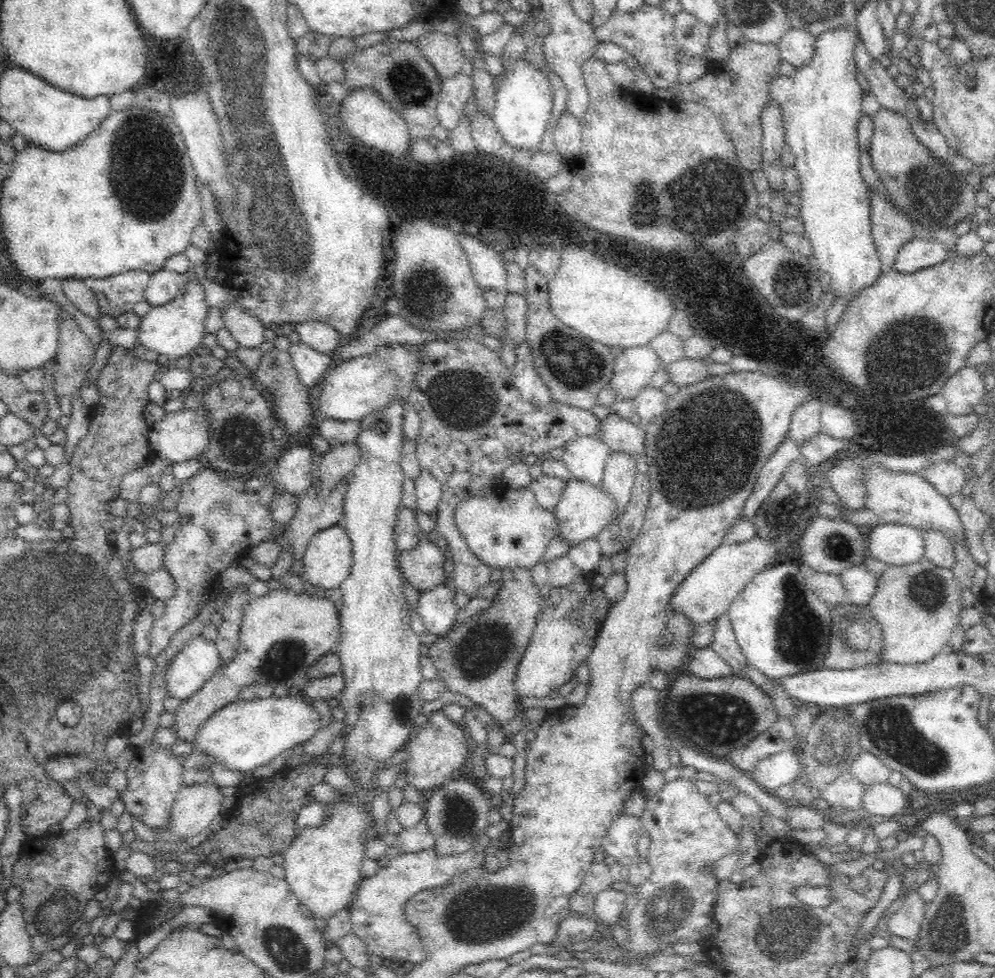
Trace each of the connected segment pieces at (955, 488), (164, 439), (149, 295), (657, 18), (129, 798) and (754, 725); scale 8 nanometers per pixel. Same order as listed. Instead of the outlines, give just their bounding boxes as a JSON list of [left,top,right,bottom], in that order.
[[920,460,968,497],[148,406,212,462],[146,269,190,307],[593,3,682,90],[119,732,187,833],[662,668,776,760]]

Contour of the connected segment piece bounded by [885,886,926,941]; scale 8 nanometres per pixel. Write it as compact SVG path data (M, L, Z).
M918 887L902 895L903 906L897 912L892 913L887 921L885 929L906 940L916 940L923 921L926 904L918 894Z

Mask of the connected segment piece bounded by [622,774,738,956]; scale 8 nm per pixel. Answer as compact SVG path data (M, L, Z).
M690 774L665 784L654 800L646 802L644 813L639 818L641 826L648 832L652 842L644 853L651 868L651 875L646 884L638 890L638 904L626 919L631 937L629 943L622 947L633 956L658 953L658 948L669 942L698 937L714 919L720 886L720 880L714 875L714 865L724 856L738 850L738 837L726 827L718 815L717 808L710 804L708 797L697 791L695 785Z

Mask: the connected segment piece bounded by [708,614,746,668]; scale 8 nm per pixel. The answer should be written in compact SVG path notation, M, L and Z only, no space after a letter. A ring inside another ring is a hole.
M727 614L714 620L714 633L708 646L716 651L732 668L742 668L746 664L746 659L736 643L736 637Z

